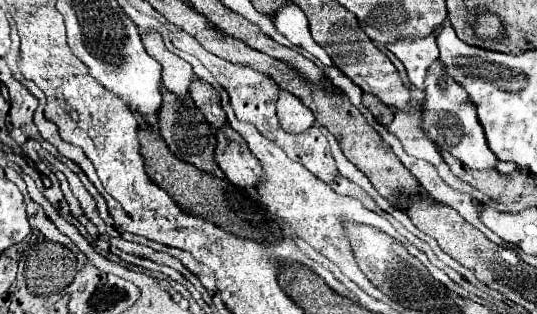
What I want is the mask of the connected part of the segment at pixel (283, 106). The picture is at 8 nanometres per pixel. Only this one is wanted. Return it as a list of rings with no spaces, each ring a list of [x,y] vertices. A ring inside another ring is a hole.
[[[289,91],[279,93],[277,117],[279,117],[279,125],[287,133],[303,133],[315,123],[313,113],[295,95],[289,95]]]

